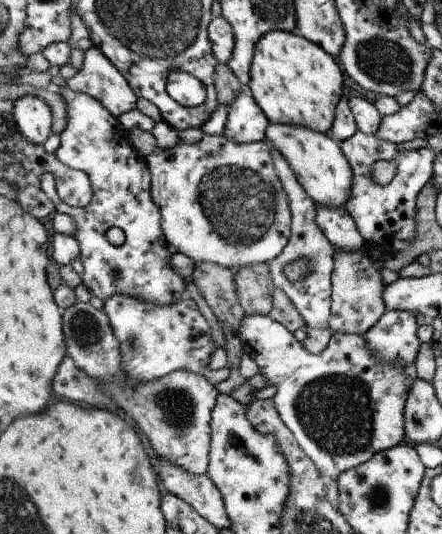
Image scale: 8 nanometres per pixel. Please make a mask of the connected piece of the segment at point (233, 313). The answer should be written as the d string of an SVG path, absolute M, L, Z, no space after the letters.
M214 263L196 264L191 278L221 325L238 335L246 316L239 301L234 272Z

